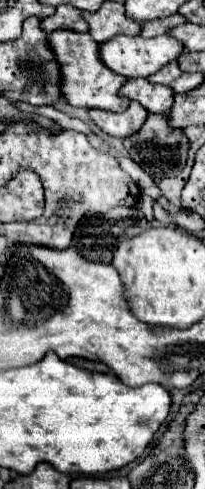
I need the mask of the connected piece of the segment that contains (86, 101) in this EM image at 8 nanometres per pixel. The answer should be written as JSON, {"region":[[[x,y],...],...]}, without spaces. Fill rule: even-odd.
{"region":[[[59,29],[53,31],[47,39],[49,47],[53,47],[53,53],[57,53],[57,61],[61,63],[61,95],[69,105],[85,109],[105,109],[113,113],[121,113],[129,107],[129,99],[117,95],[127,79],[103,65],[103,61],[99,59],[99,45],[91,39],[89,33]]]}

